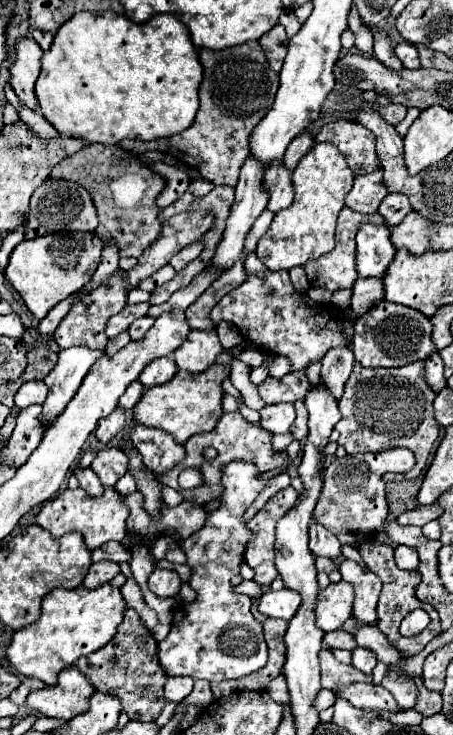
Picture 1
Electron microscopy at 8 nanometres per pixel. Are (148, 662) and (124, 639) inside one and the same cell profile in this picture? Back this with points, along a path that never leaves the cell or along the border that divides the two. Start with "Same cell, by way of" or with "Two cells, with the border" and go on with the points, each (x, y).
Same cell, by way of (136, 651)

